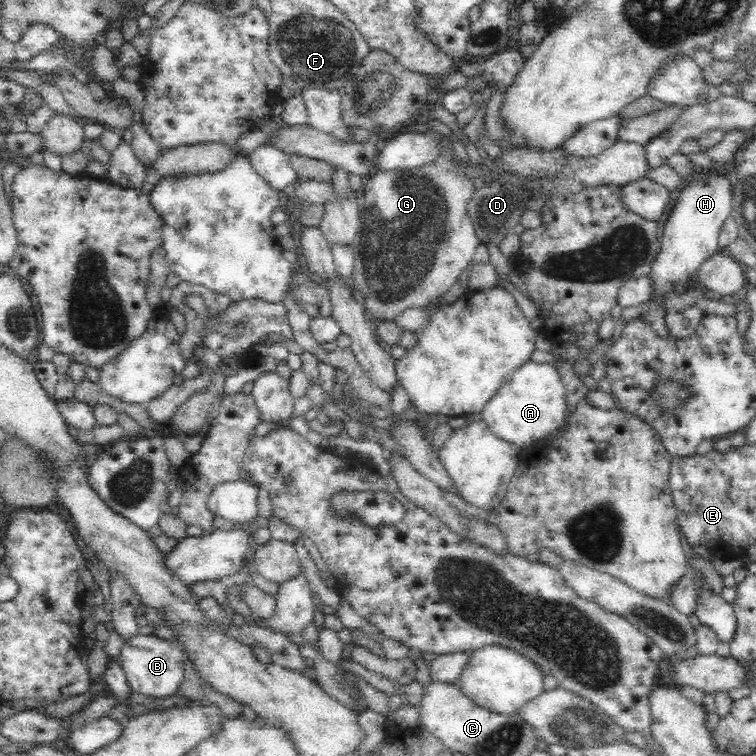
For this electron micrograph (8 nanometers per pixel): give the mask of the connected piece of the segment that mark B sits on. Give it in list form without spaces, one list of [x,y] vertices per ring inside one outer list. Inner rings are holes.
[[[159,631],[129,638],[122,646],[118,658],[132,692],[164,699],[173,696],[184,681],[187,661],[182,655],[182,648]]]

